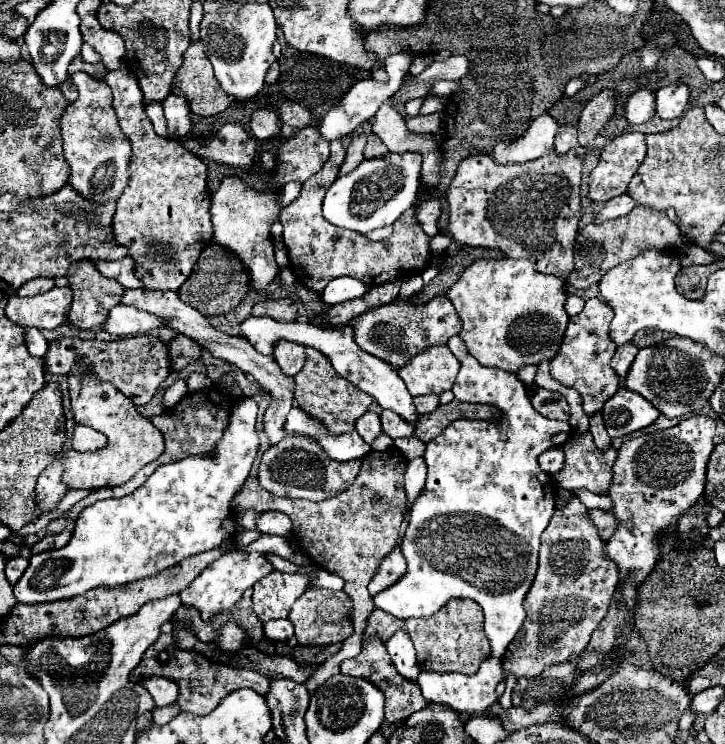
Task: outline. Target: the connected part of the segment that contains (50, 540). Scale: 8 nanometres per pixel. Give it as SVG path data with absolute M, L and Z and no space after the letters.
M211 386L211 388L203 388L199 392L191 392L189 396L185 396L175 408L171 410L165 410L163 414L159 416L151 416L151 424L163 434L165 438L165 452L153 460L151 464L147 464L135 478L131 478L127 484L119 486L119 488L99 488L95 492L91 492L87 498L83 498L81 502L78 502L70 510L68 510L67 525L72 525L71 528L66 528L64 532L58 534L51 534L51 536L45 536L41 540L37 540L33 544L33 554L39 554L39 552L45 552L45 550L51 550L51 548L61 548L69 542L72 532L74 530L76 519L78 518L79 513L87 505L91 505L97 500L105 500L105 498L117 498L117 496L125 496L125 494L131 494L133 490L137 490L159 466L163 464L171 464L171 462L179 462L187 456L193 456L193 454L211 454L219 442L219 438L223 436L223 430L227 428L229 424L229 416L231 416L231 408L235 406L235 400L229 400L233 398L231 394L227 394L223 388L219 386Z

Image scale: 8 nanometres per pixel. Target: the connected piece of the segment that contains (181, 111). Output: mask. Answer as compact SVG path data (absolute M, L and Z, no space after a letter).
M169 94L163 100L165 108L165 118L167 118L167 136L171 140L185 138L193 130L193 120L191 120L191 108L185 96L181 94Z

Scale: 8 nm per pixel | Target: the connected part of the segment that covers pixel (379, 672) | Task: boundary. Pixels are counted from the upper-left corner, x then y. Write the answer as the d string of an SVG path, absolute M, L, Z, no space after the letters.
M371 636L365 644L363 644L363 650L359 656L343 662L341 666L341 672L347 674L347 676L353 676L353 678L367 678L371 684L375 684L383 694L385 694L385 720L389 724L395 724L395 722L403 722L405 718L409 718L413 712L429 706L429 702L423 698L421 690L419 690L419 684L415 680L409 680L409 678L403 678L389 654L387 654L387 648L383 644L383 640L379 636Z

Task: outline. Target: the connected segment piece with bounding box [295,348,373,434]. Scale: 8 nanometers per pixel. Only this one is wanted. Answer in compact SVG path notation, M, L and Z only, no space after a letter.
M307 348L307 362L303 370L295 376L295 402L299 408L309 410L311 416L319 418L333 434L345 434L353 430L353 424L359 416L363 416L369 410L369 404L373 402L371 396L361 392L357 386L351 386L345 378L339 378L333 370L327 358L319 354L319 350Z

